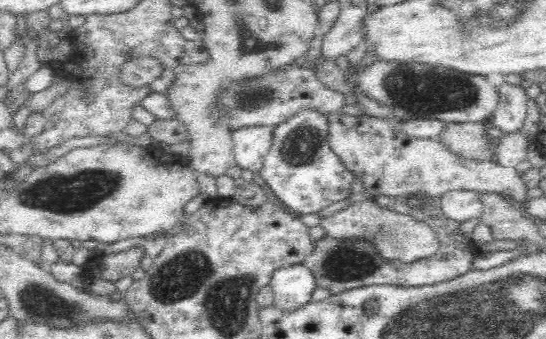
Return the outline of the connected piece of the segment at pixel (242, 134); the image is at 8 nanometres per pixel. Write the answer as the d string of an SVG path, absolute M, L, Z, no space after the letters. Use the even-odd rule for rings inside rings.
M254 126L231 133L233 155L238 168L253 174L263 170L265 154L271 147L271 130L272 127Z

